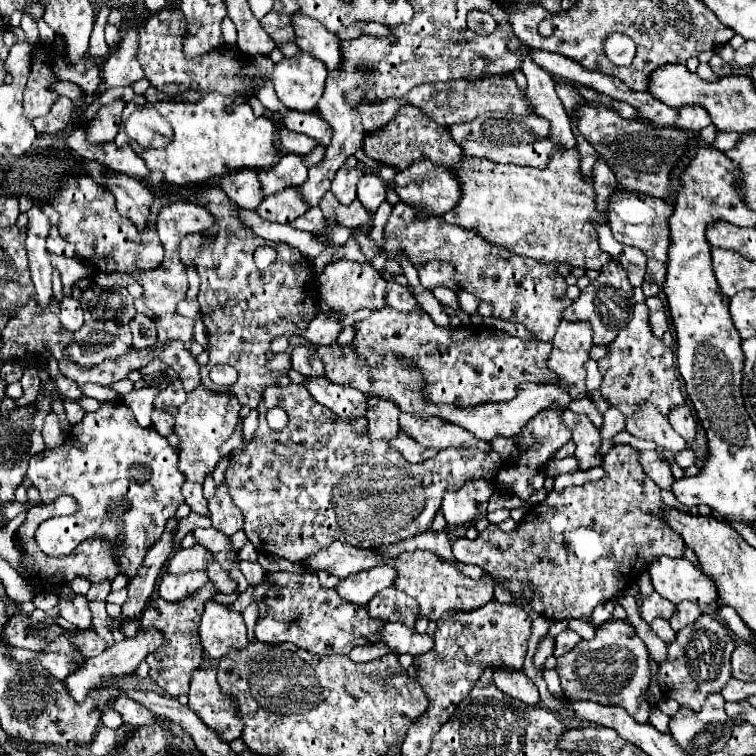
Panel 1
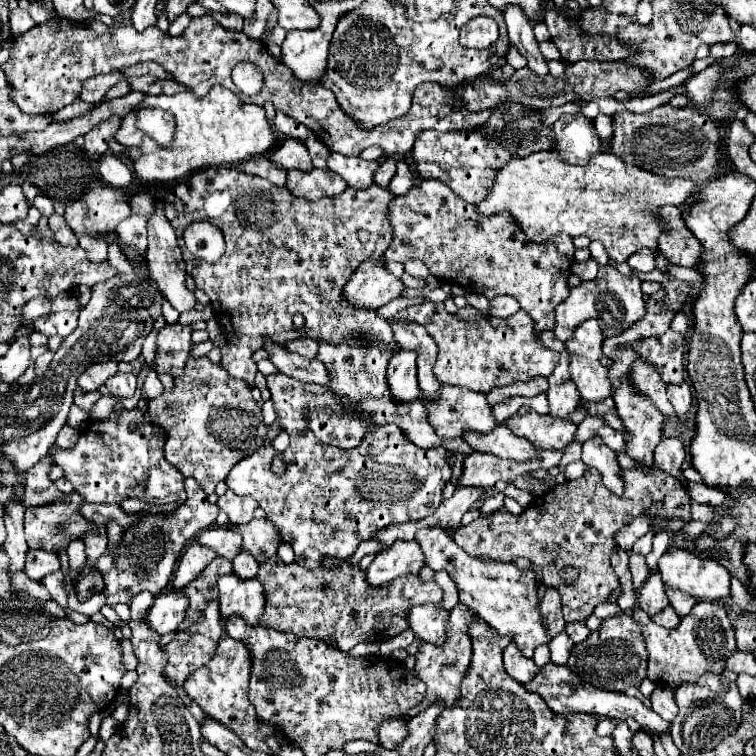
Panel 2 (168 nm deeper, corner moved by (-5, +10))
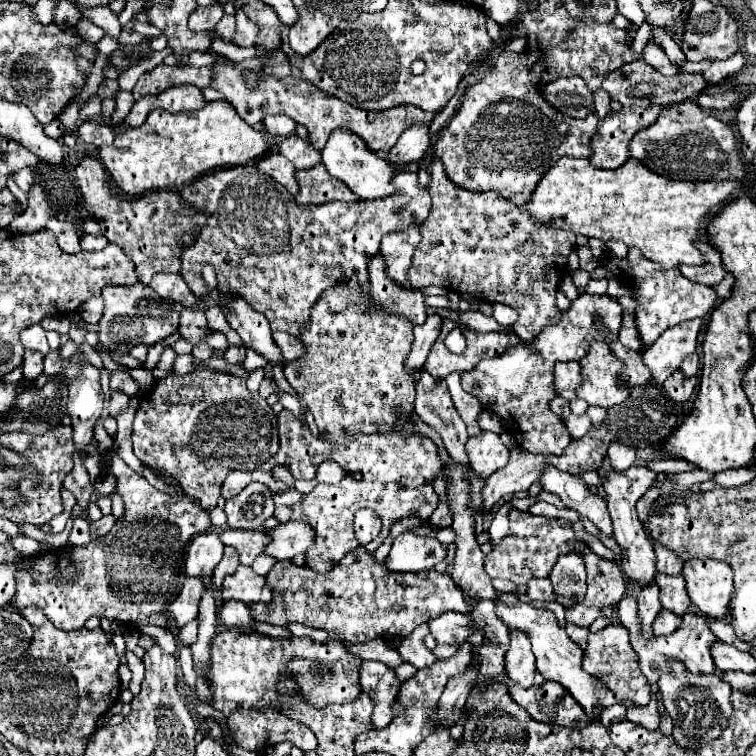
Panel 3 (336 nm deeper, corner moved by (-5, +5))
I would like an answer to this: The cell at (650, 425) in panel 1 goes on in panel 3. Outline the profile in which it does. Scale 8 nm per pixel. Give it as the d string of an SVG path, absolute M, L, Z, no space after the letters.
M690 319L666 329L656 339L656 343L642 355L642 361L650 369L652 381L658 387L662 387L662 383L674 373L674 369L678 369L686 353L696 351L700 325L702 319Z

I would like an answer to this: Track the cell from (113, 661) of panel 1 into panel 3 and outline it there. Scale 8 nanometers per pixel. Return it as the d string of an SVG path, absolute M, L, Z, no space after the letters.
M186 579L178 597L166 605L166 615L170 617L174 627L180 629L198 617L200 597L202 597L202 581Z

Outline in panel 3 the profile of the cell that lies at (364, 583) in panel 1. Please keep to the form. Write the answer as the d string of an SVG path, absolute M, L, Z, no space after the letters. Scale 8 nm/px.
M404 533L394 539L384 565L388 571L424 571L446 557L444 547L434 537L416 537Z

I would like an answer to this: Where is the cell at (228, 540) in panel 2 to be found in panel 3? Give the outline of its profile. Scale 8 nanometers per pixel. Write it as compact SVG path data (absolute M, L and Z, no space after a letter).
M226 529L226 531L220 533L220 541L238 551L242 565L252 565L252 561L266 547L266 535L262 535L260 531L232 531L232 529Z

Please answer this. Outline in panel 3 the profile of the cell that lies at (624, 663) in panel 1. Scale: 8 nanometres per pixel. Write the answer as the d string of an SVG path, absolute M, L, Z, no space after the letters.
M612 623L606 629L588 635L588 647L584 651L582 669L592 677L596 677L604 687L608 687L620 701L632 699L636 705L648 705L650 685L646 677L642 677L642 671L638 667L638 655L628 641L628 633L624 625Z

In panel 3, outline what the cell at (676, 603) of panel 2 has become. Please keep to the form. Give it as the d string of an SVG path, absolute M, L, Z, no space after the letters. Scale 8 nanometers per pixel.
M658 573L656 583L660 587L660 603L662 603L662 607L682 617L690 609L690 597L686 597L682 577L680 575Z

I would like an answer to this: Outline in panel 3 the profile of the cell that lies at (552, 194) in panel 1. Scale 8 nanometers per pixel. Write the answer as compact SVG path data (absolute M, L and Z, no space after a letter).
M562 157L542 175L524 209L532 215L534 221L538 221L544 227L566 229L576 235L580 233L586 237L600 239L604 243L622 241L628 247L638 247L650 261L658 261L666 267L676 267L678 263L700 265L702 255L692 245L692 241L700 237L704 217L708 219L708 215L712 215L718 209L718 205L726 203L736 189L740 189L738 181L708 181L708 183L672 181L642 167L642 163L634 157L630 157L624 165L620 165L614 171L590 169L590 165L586 165L586 159Z

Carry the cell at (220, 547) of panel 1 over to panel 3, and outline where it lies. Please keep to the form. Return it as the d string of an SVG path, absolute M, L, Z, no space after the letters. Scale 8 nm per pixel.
M302 521L284 523L272 529L262 531L266 537L270 537L270 543L264 549L264 555L270 555L274 559L292 559L298 553L304 553L310 547L310 541L314 537L314 531L310 525Z

